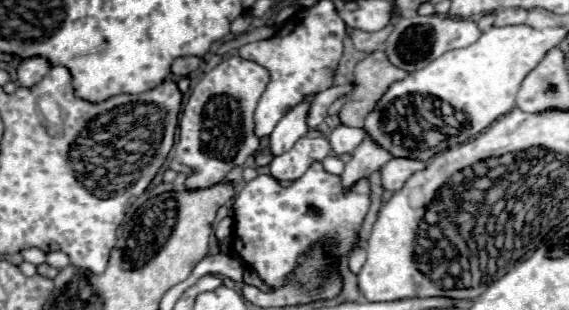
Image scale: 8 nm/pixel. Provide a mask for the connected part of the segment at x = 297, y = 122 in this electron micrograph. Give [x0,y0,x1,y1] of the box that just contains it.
[271,94,315,156]

